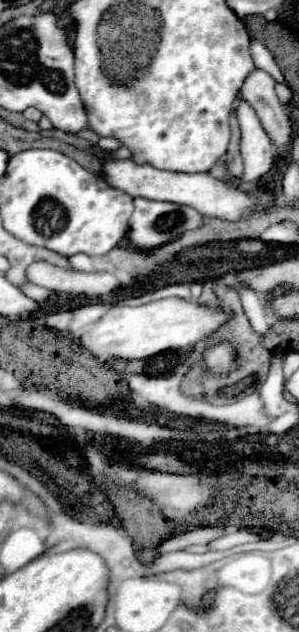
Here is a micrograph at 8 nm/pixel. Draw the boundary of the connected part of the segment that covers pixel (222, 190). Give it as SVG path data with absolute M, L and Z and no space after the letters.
M102 160L102 178L112 186L118 188L132 198L142 196L148 200L166 200L174 204L192 206L206 216L238 220L246 210L252 208L252 196L236 188L232 182L216 180L208 174L180 174L180 172L166 172L158 170L150 164L136 164L134 160Z

